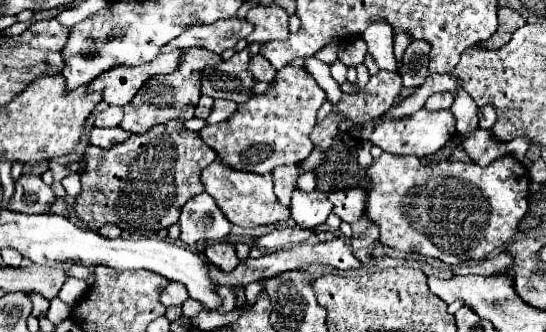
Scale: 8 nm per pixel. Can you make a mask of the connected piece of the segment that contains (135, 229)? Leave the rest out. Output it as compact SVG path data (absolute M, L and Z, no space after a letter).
M181 124L153 126L153 130L149 130L145 134L137 134L137 136L133 134L129 140L125 140L109 150L89 146L81 160L85 164L85 172L81 174L83 188L81 188L79 196L75 198L73 210L75 210L77 218L81 222L85 222L85 226L91 230L99 230L105 224L115 224L121 230L131 232L133 236L149 238L149 236L157 234L159 230L175 224L181 214L181 206L205 190L199 174L215 158L217 156L213 154L213 150L209 150L205 146L205 142L201 142L201 138L197 138L195 132L183 130Z

